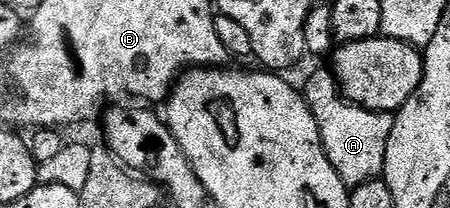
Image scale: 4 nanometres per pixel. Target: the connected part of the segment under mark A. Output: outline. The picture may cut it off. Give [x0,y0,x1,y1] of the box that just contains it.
[303,67,394,190]

